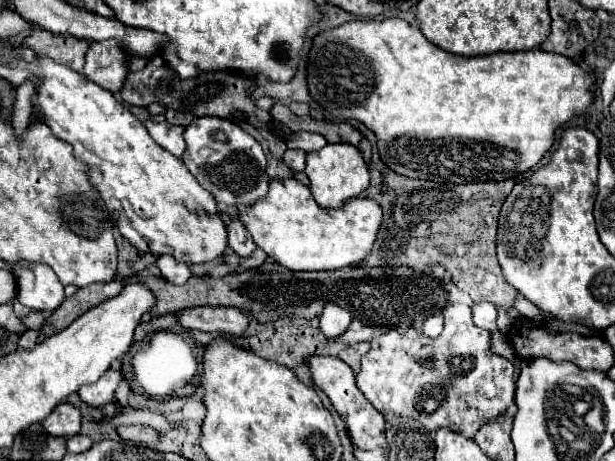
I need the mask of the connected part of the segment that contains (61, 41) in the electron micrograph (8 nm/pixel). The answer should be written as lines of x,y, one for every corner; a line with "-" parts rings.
38,29
22,43
24,47
32,47
38,55
54,57
58,63
64,63
76,71
84,67
84,55
90,47
90,41
76,39
72,35
54,35
50,31

